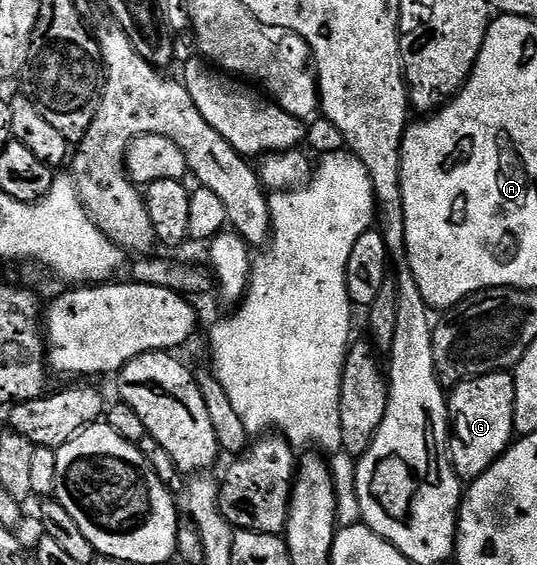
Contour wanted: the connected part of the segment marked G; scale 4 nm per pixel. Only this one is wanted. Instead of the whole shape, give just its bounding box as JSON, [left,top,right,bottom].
[448,372,515,479]

